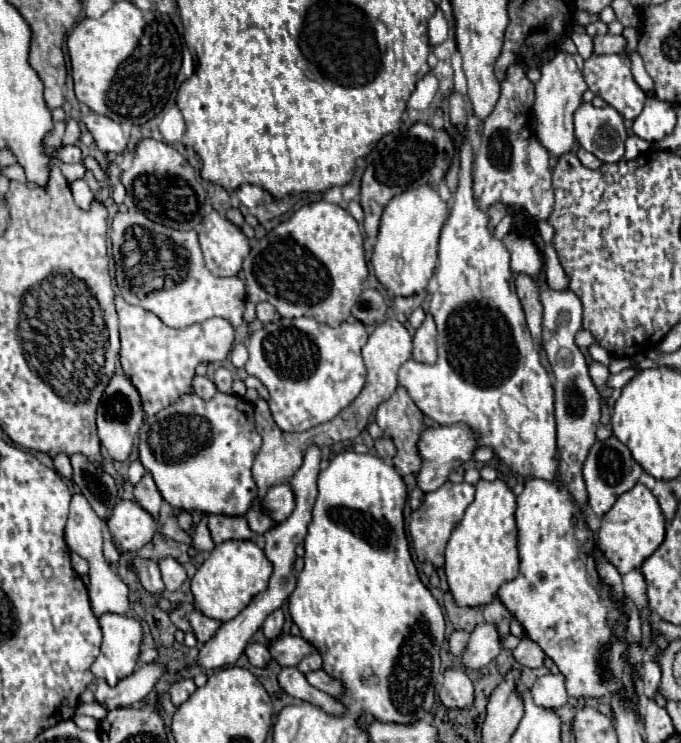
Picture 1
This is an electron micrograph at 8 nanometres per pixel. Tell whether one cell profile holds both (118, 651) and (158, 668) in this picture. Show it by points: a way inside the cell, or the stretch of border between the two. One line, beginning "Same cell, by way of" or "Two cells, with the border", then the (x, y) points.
Two cells, with the border (97, 679), (105, 680), (108, 686), (115, 688), (119, 681), (134, 673), (139, 663)

